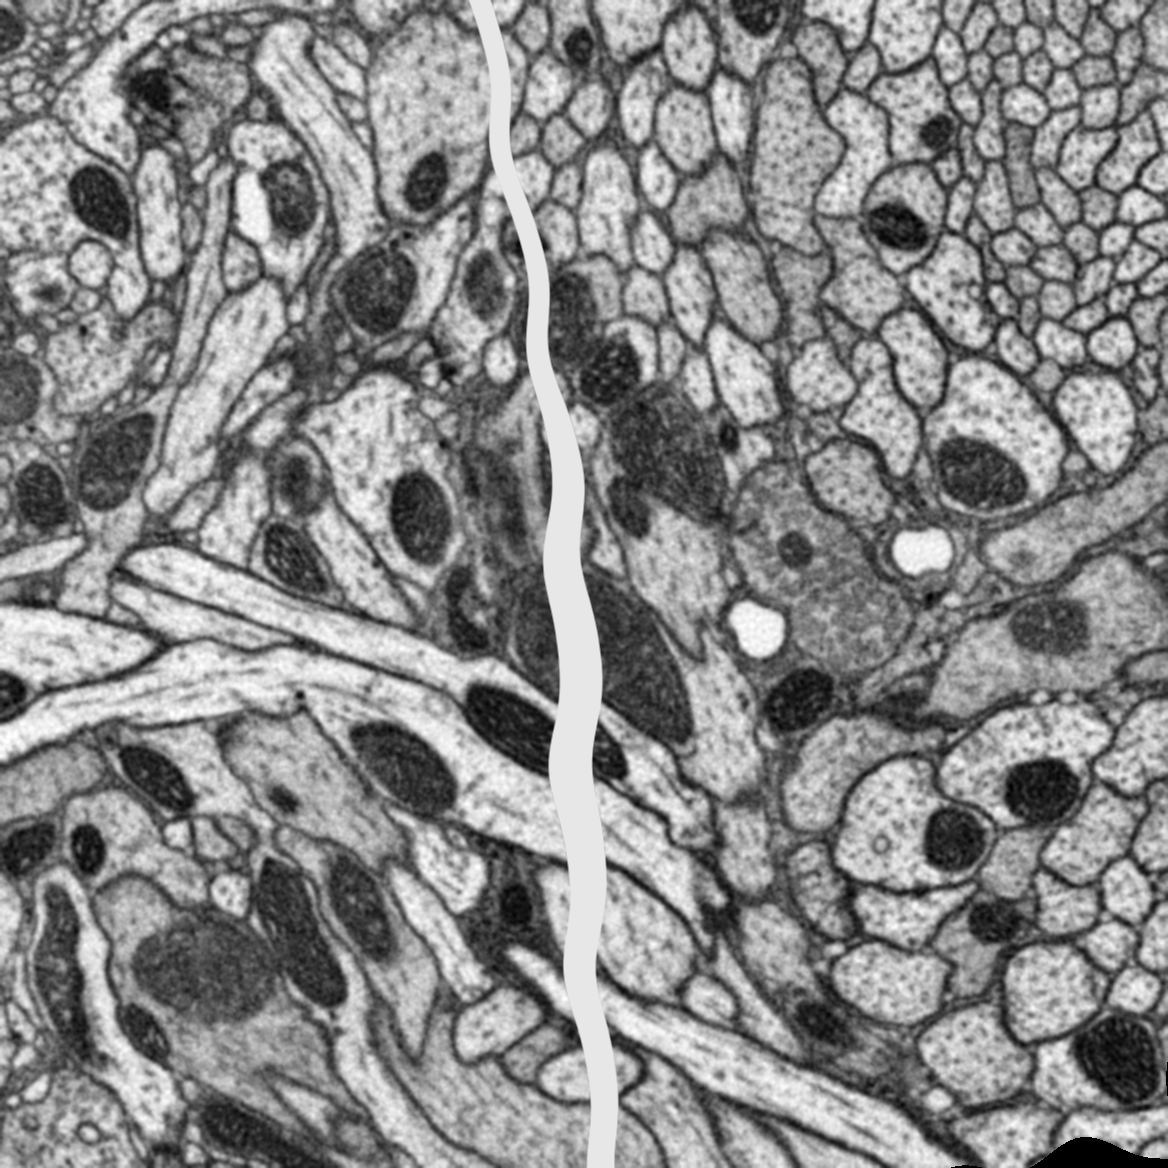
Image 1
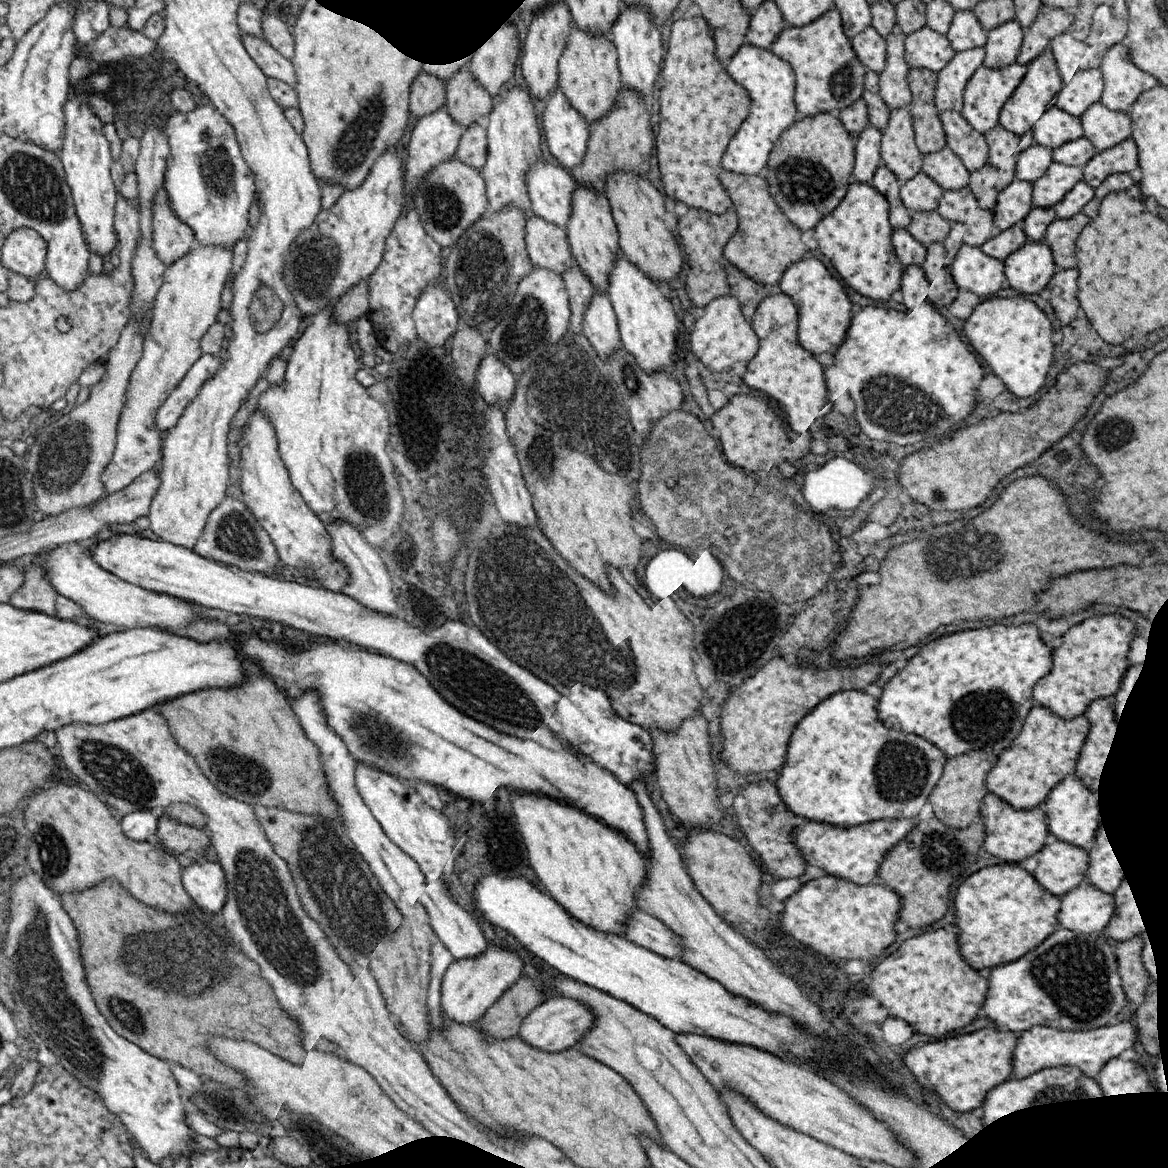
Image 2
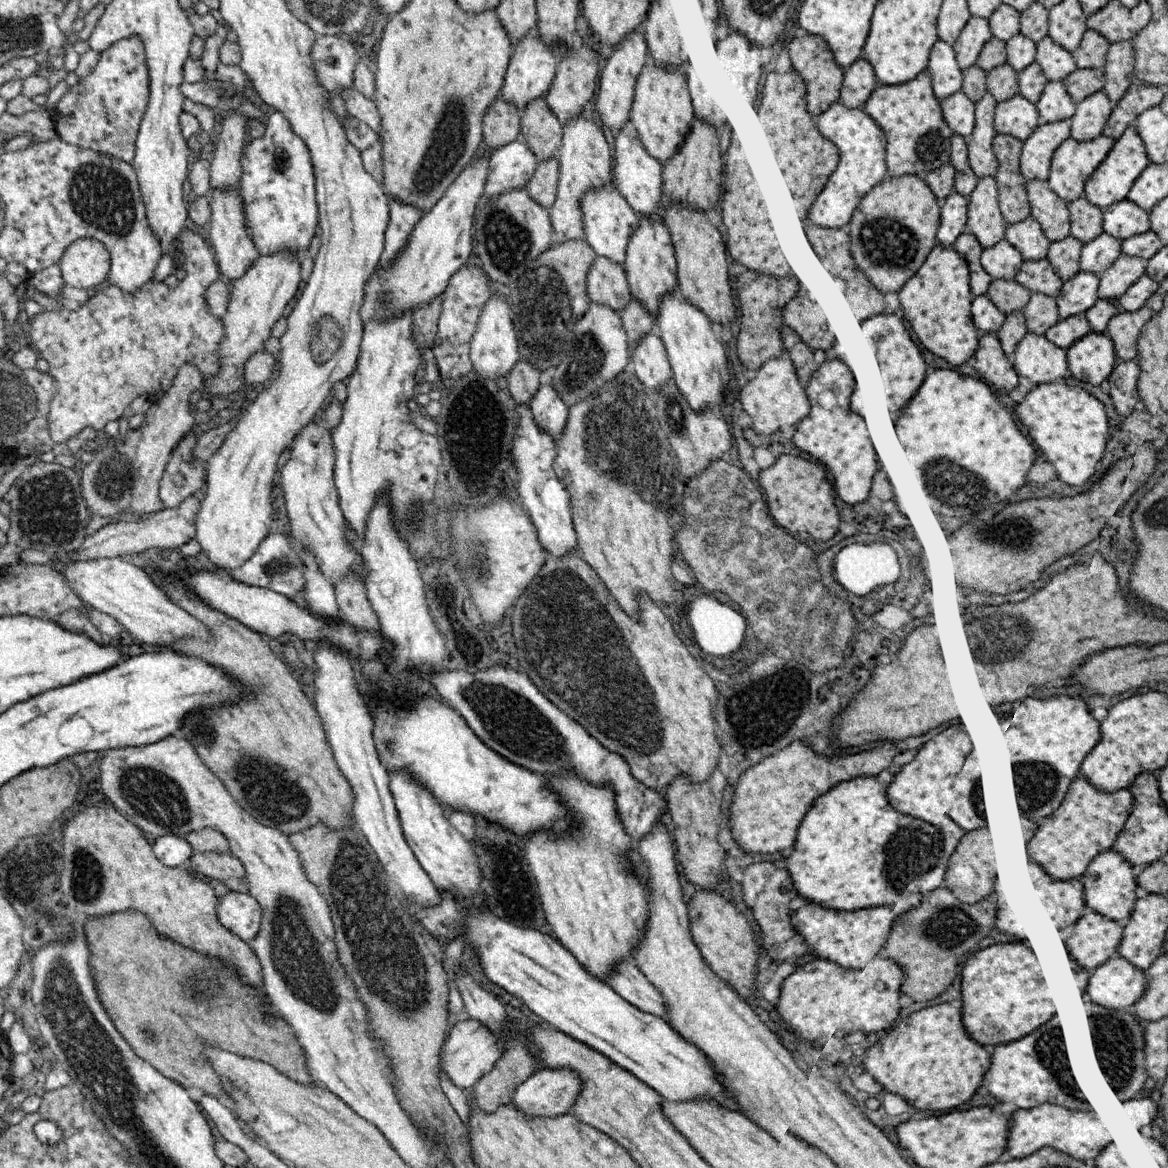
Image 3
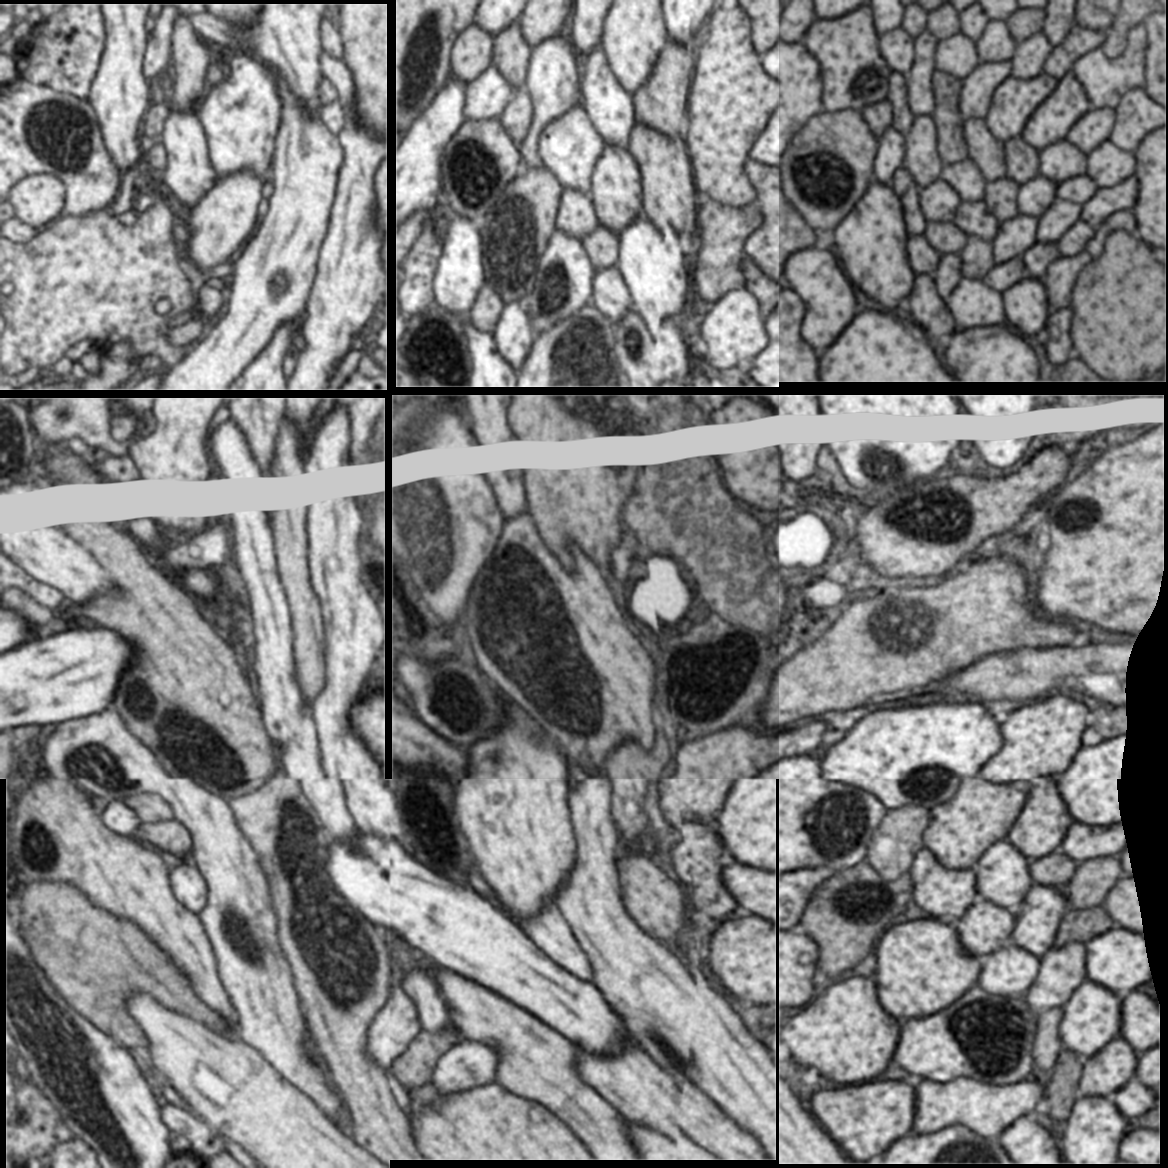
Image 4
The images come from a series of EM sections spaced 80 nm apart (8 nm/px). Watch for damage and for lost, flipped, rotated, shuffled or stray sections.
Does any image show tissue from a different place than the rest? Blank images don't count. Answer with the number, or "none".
none

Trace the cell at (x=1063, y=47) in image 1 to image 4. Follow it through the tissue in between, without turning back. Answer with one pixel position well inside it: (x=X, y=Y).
(x=998, y=2)

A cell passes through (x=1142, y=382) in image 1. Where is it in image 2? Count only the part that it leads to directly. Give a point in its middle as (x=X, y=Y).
(x=1063, y=290)

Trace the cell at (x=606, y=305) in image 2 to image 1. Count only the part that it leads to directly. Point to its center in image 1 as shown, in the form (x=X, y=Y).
(x=695, y=383)

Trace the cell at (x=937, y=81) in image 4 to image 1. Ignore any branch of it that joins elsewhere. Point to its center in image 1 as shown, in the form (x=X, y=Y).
(x=1024, y=188)

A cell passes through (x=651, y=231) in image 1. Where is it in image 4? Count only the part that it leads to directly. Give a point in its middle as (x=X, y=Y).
(x=569, y=147)

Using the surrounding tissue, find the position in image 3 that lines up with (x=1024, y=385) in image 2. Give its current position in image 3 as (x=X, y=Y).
(x=1082, y=470)

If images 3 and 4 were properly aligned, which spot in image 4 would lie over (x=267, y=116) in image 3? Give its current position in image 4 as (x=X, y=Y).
(x=227, y=61)

